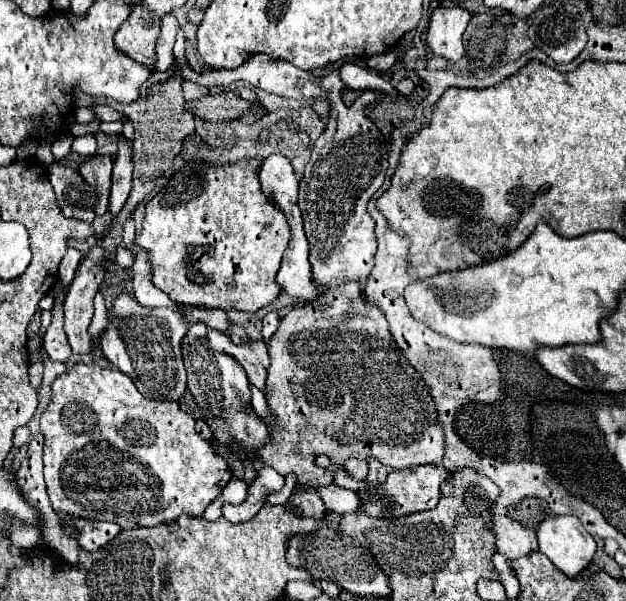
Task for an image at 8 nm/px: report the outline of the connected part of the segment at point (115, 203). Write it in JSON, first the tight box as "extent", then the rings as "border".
{"extent":[108,138,132,220],"border":[[[122,138],[118,144],[118,158],[112,170],[112,188],[110,188],[110,204],[108,204],[108,214],[112,216],[112,220],[124,208],[130,188],[132,188],[132,152]]]}

